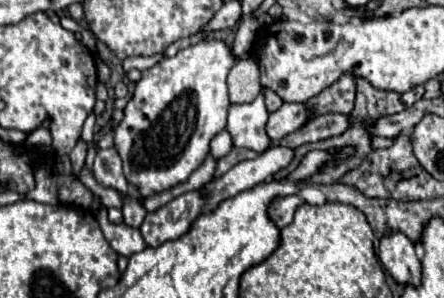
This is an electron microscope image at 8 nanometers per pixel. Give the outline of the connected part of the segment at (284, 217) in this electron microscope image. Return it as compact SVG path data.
M285 196L285 198L277 198L273 200L273 204L269 206L269 216L273 218L273 222L277 224L277 228L285 228L287 224L291 224L293 214L297 210L297 206L301 206L305 200L301 196Z

